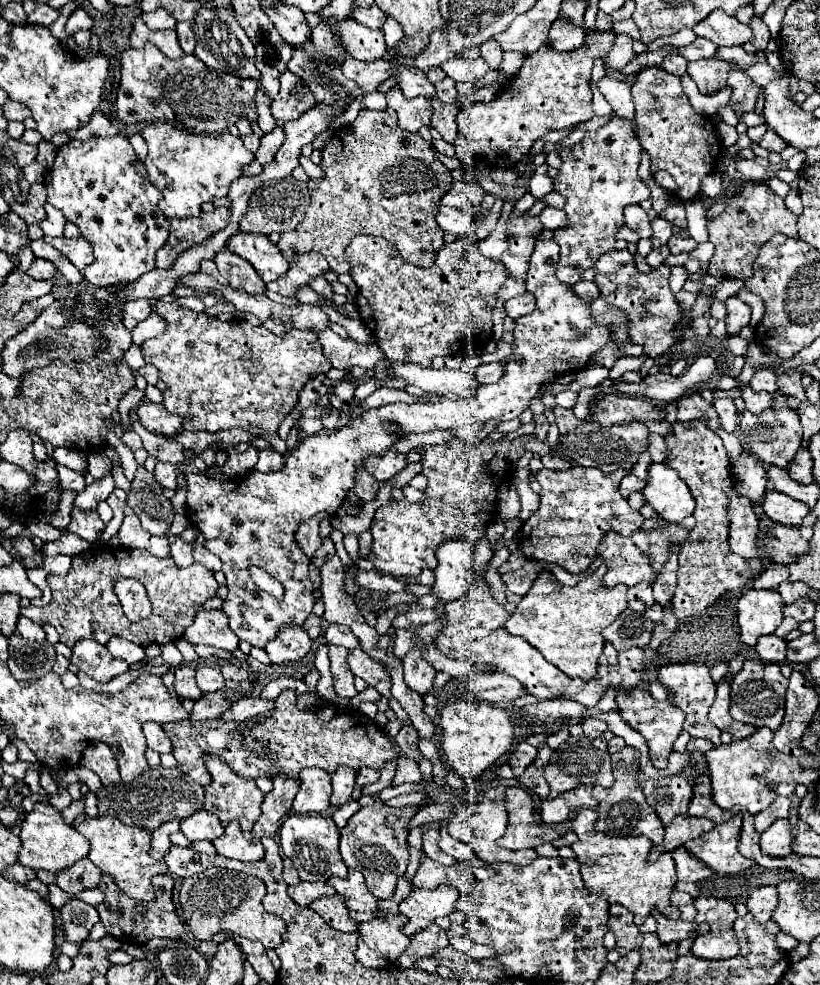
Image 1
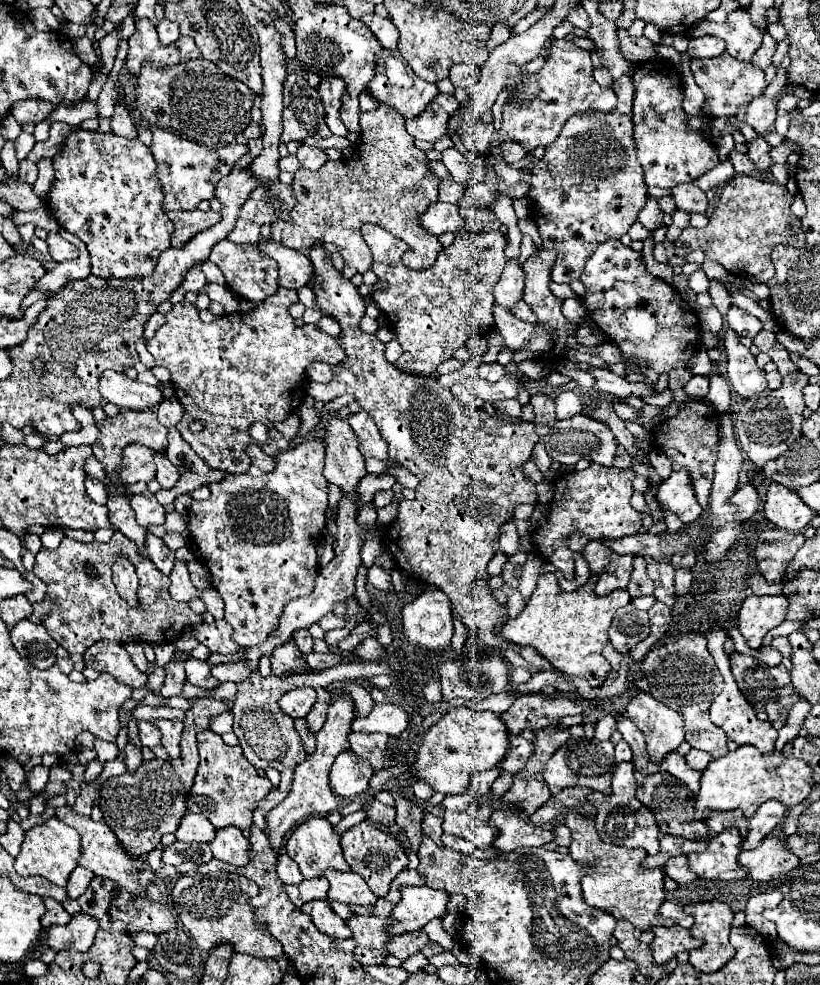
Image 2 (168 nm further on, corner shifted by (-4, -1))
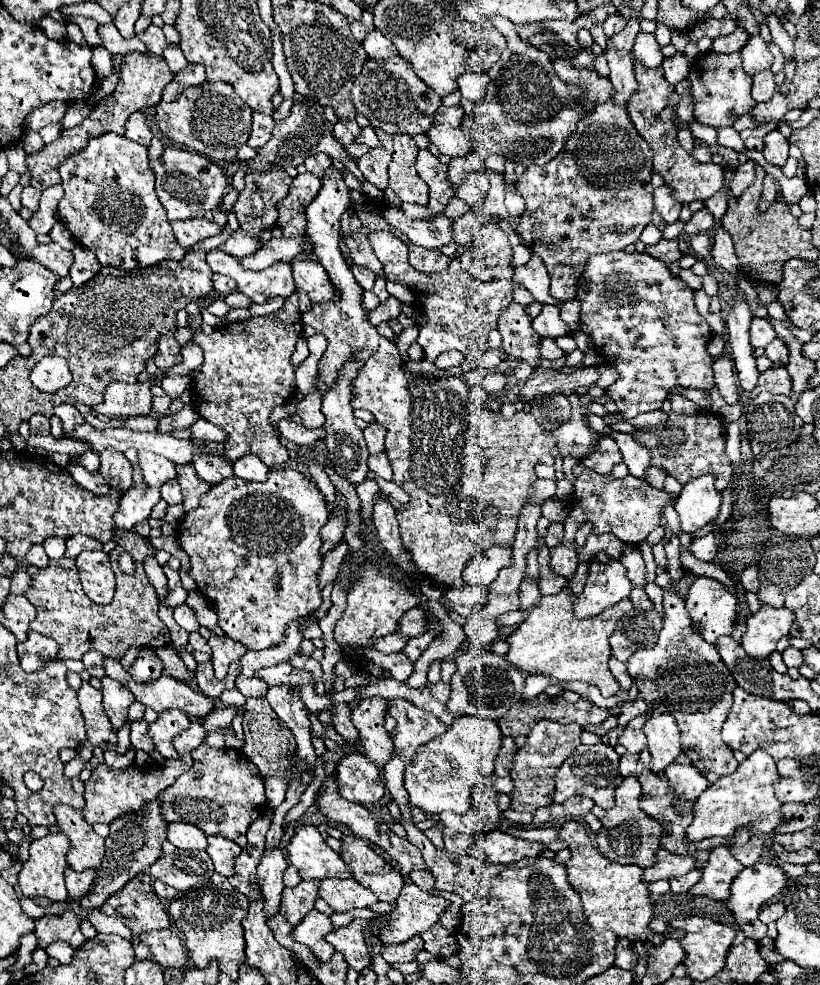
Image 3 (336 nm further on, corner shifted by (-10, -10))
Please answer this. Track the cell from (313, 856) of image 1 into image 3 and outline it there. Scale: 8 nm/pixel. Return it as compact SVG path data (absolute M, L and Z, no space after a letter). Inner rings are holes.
M299 826L287 846L287 854L303 880L353 878L341 854L327 846L315 826Z

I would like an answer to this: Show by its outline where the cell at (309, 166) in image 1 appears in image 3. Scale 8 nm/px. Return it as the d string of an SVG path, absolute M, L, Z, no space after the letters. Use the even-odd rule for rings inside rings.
M315 154L315 156L309 156L309 158L305 160L307 172L315 174L317 178L323 178L325 170L331 168L331 166L333 166L333 162L331 162L331 158L329 158L327 154Z

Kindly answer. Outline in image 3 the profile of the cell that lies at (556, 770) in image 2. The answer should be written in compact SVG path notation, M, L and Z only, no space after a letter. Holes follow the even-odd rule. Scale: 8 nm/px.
M595 744L595 746L579 746L559 768L555 776L555 794L553 802L563 802L569 796L587 796L595 800L597 806L601 808L611 808L615 806L615 788L621 784L621 774L619 774L619 756L609 744Z

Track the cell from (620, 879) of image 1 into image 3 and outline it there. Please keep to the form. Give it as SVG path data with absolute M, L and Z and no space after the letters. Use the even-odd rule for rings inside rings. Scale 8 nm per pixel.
M565 822L559 830L559 836L569 844L571 850L571 860L567 864L569 884L581 894L583 912L589 926L597 932L611 930L615 936L635 942L635 936L647 932L649 922L653 920L653 904L649 900L651 892L649 884L641 880L641 868L637 864L623 866L601 856L595 838L585 822Z

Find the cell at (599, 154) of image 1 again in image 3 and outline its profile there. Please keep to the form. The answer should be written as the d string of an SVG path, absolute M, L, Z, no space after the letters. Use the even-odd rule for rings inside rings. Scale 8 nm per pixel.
M607 40L605 56L611 68L609 80L615 96L579 120L577 130L551 162L545 166L529 166L521 176L521 184L519 180L515 184L525 198L519 238L547 264L550 294L561 302L575 298L577 282L589 256L635 244L643 228L651 224L653 214L653 152L637 134L627 112L627 102L639 88L635 64L629 54L617 52L611 40Z

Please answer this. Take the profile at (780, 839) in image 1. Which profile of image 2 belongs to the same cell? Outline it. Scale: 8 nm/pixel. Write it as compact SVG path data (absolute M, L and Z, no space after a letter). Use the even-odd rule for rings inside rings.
M765 837L763 843L751 851L739 853L739 863L747 869L747 879L755 883L767 883L783 877L799 865L799 859L783 847L781 837Z

